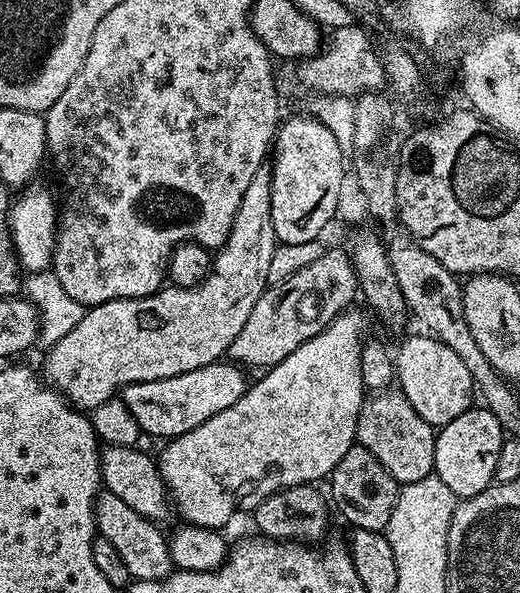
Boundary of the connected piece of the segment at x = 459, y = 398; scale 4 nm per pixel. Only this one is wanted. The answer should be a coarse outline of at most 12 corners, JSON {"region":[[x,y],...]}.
{"region":[[427,333],[395,353],[413,409],[442,427],[472,408],[475,381]]}

